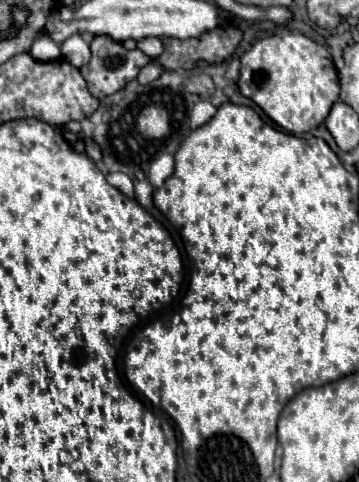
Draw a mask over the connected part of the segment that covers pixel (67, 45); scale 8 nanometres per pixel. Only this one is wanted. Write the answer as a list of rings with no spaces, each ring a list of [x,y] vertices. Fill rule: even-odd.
[[[80,34],[70,36],[60,48],[62,48],[62,58],[68,58],[68,62],[72,62],[76,68],[82,68],[84,64],[90,62],[92,56],[90,46]]]

